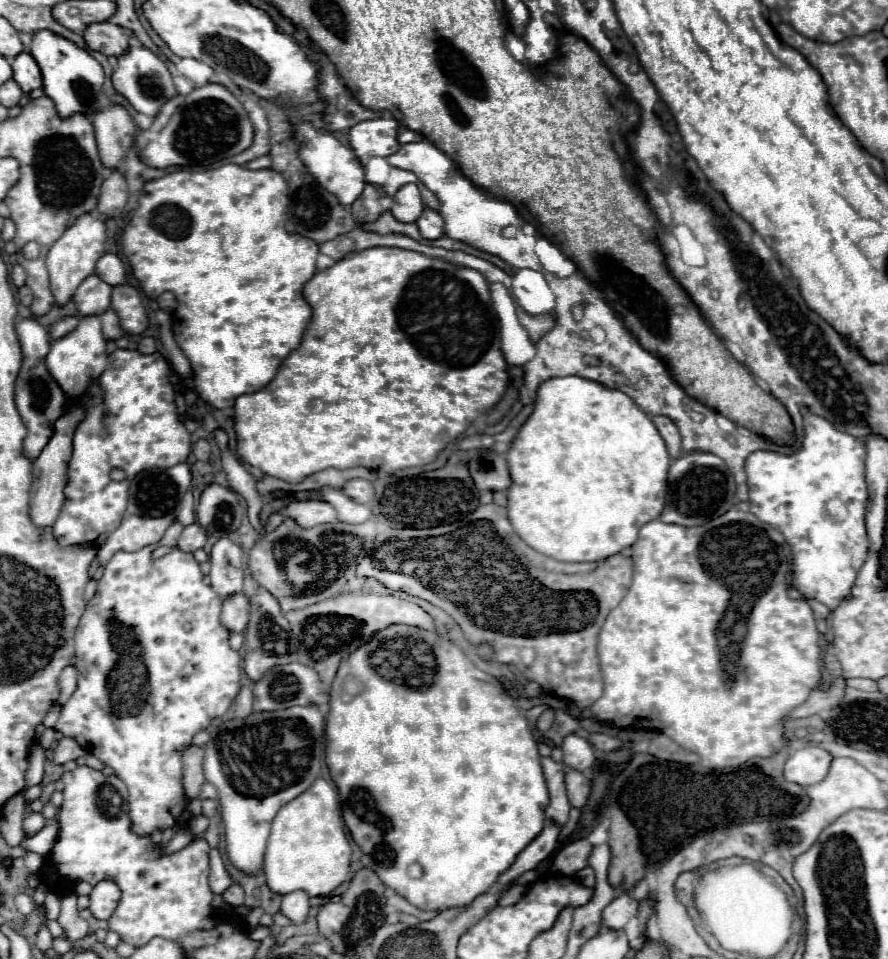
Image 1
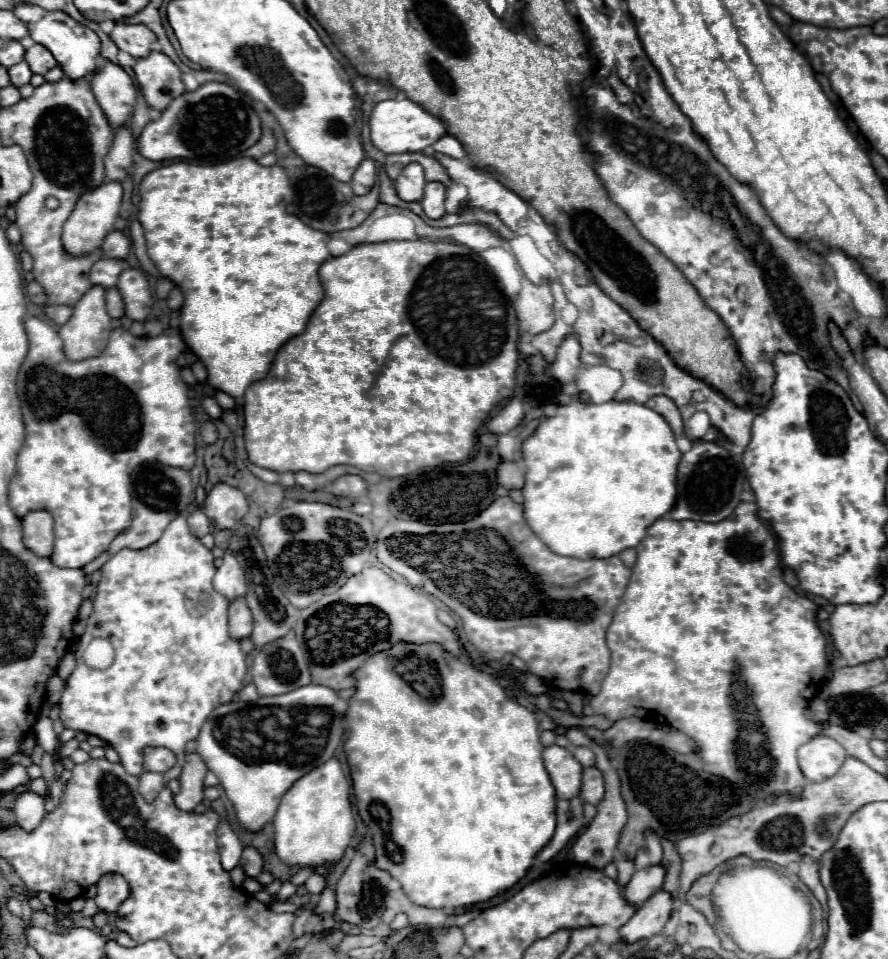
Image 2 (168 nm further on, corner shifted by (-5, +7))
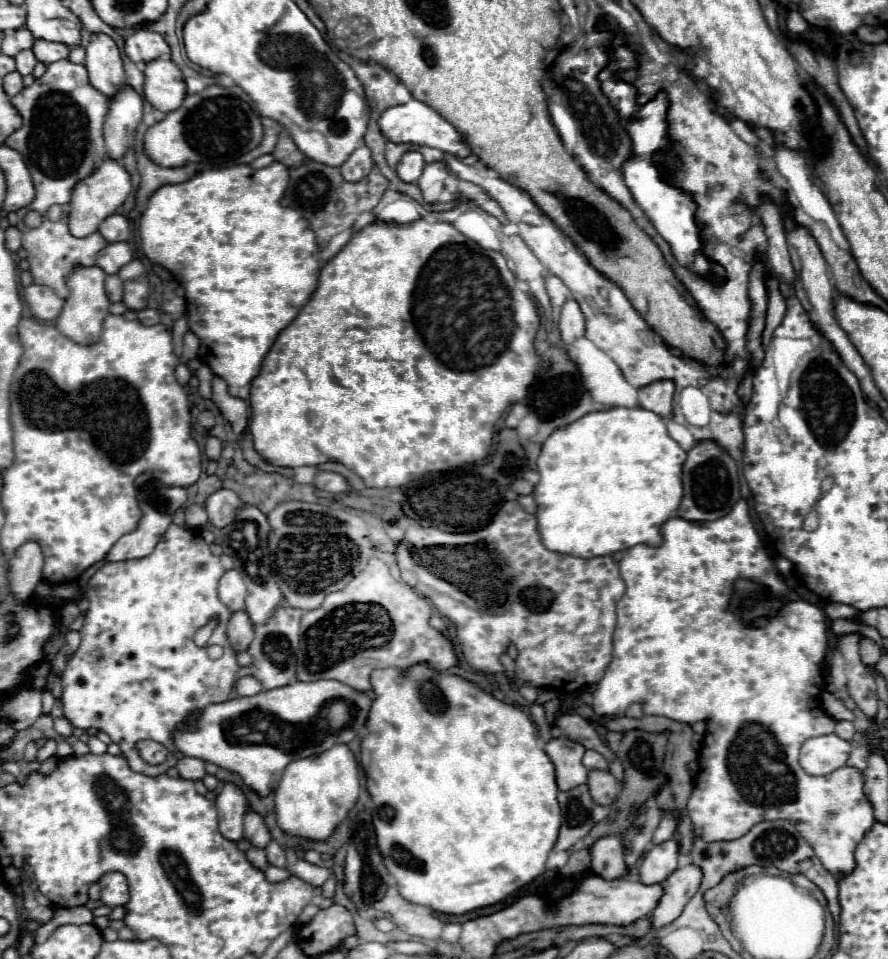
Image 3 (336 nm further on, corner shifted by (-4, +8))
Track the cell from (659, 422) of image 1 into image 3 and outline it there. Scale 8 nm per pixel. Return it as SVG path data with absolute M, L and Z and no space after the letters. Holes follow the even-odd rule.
M657 380L643 388L639 388L639 406L651 410L663 418L671 418L671 402L673 402L675 384L671 380Z

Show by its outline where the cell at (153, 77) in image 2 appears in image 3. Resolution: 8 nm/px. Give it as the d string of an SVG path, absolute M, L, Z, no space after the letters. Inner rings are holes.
M157 58L145 70L145 100L161 110L173 112L187 96L187 86L181 70L167 58Z

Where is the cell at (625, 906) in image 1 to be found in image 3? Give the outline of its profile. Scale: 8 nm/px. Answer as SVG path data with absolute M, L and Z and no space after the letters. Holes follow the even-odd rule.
M667 840L661 844L655 844L647 854L639 870L641 882L647 884L661 884L669 878L671 872L677 870L679 862L679 842Z

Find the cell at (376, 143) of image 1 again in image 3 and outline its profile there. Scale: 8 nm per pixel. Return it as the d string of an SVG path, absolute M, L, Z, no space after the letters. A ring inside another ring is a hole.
M411 100L407 104L389 108L381 114L379 126L385 134L385 138L393 140L393 142L407 142L407 144L419 144L419 146L431 146L431 148L439 148L443 152L449 152L453 156L459 158L467 158L471 156L471 148L469 144L461 138L461 134L445 120L441 118L433 108L429 108L427 104L419 102L419 100Z

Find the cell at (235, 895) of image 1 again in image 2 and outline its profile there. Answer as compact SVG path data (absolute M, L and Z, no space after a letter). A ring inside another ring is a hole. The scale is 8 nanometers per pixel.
M244 849L242 859L240 859L240 865L242 865L246 877L256 879L260 875L260 871L262 871L262 855L256 853L254 849Z

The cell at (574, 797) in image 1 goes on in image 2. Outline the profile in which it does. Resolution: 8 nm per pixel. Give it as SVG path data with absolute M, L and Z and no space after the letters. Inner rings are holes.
M588 767L582 771L582 789L580 789L580 799L584 803L598 805L604 795L604 779L596 767Z

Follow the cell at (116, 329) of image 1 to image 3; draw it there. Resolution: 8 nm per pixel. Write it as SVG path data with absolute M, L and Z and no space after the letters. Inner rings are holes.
M117 274L107 276L105 290L107 290L107 296L109 296L111 302L121 302L121 298L123 298L123 282L119 280Z

